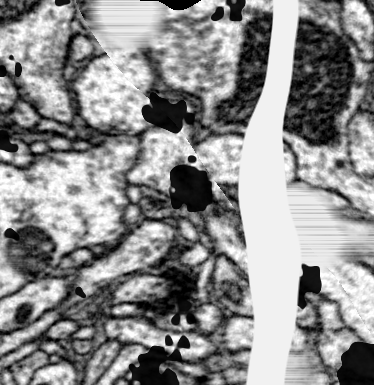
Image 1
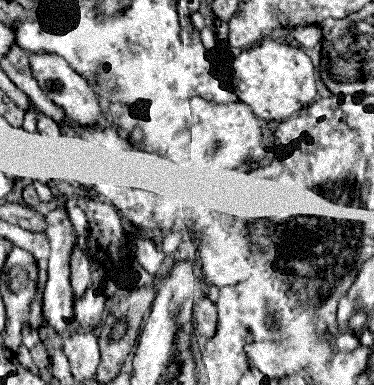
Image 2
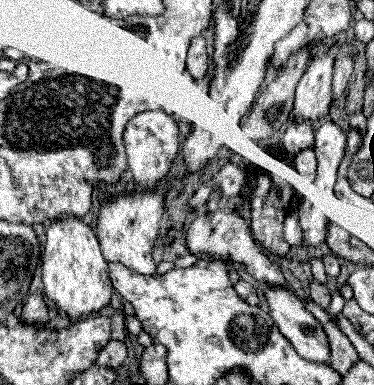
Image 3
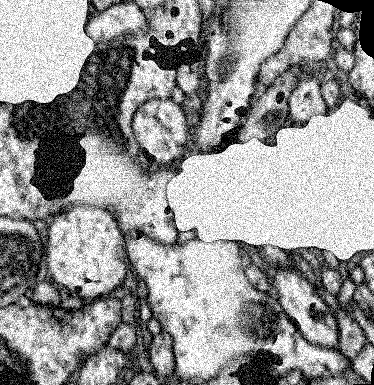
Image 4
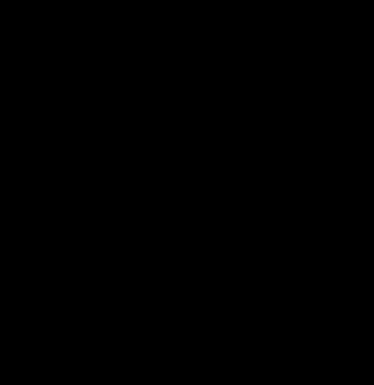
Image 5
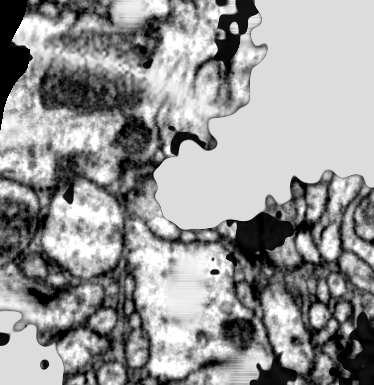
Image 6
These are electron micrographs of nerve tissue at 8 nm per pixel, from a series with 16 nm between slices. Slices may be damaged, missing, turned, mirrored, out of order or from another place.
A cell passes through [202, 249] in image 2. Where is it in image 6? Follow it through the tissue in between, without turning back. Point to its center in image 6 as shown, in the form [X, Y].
[186, 126]

